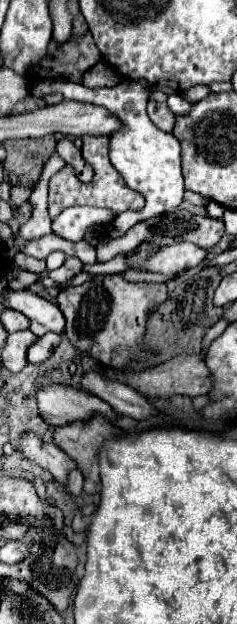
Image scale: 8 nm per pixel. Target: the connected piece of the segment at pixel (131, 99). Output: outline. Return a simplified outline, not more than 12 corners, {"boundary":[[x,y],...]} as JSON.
{"boundary":[[143,79],[109,89],[41,81],[31,94],[103,105],[121,121],[109,161],[145,207],[111,238],[183,201],[181,145],[157,129]]}

